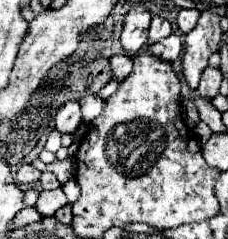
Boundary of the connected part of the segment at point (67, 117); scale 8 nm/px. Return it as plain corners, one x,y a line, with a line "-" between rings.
67,102
55,116
55,130
59,134
73,134
79,126
79,120
81,120
79,102

